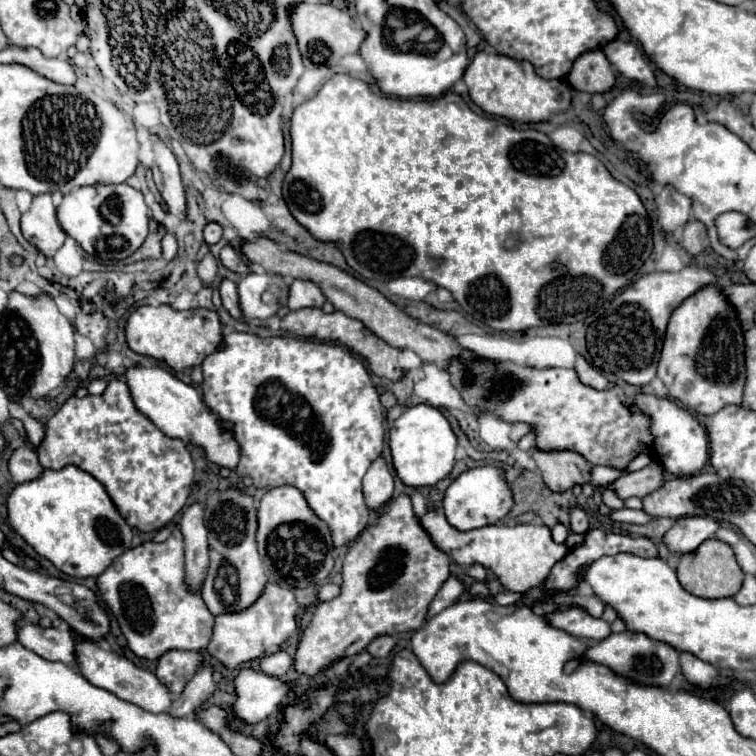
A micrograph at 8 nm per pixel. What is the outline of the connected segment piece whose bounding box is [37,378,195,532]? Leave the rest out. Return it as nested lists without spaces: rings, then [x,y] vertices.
[[[113,378],[101,396],[69,398],[45,424],[45,440],[37,448],[43,468],[77,466],[95,476],[129,526],[155,532],[167,526],[185,506],[191,492],[193,460],[183,440],[167,438],[133,404],[127,382]]]

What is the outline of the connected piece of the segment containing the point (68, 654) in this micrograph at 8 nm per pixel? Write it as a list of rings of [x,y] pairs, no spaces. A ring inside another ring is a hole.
[[[19,622],[19,642],[51,662],[63,662],[77,666],[77,652],[73,644],[73,636],[59,628],[41,628],[29,622]]]

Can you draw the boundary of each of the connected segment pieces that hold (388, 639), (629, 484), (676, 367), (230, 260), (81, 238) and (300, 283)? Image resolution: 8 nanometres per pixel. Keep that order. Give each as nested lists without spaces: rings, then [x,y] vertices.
[[[383,634],[383,636],[377,636],[369,646],[367,646],[367,652],[371,654],[371,656],[387,656],[391,650],[393,650],[393,646],[395,646],[395,640],[393,640],[393,636],[387,636],[387,634]]]
[[[653,462],[649,464],[647,468],[643,470],[637,470],[637,472],[627,472],[627,474],[621,474],[617,480],[609,482],[605,488],[613,490],[621,500],[627,500],[631,496],[639,496],[639,498],[645,498],[647,494],[655,492],[659,486],[663,484],[663,468]]]
[[[717,286],[701,288],[697,294],[689,296],[671,316],[667,334],[663,340],[663,348],[657,367],[657,380],[642,387],[645,392],[667,391],[659,387],[669,388],[669,398],[679,400],[683,406],[691,408],[697,414],[715,414],[723,406],[741,404],[743,384],[745,384],[745,358],[743,358],[743,332],[737,320],[735,310],[725,302],[725,296],[719,292]]]
[[[225,246],[223,250],[221,250],[221,262],[229,268],[229,270],[233,270],[233,272],[237,272],[237,274],[247,274],[247,272],[251,272],[251,268],[239,258],[239,254],[235,252],[235,248],[231,248],[231,246]]]
[[[109,184],[109,186],[83,186],[63,196],[63,202],[57,208],[57,220],[61,228],[79,242],[79,246],[107,262],[107,260],[125,260],[131,256],[147,238],[147,206],[143,194],[129,184]]]
[[[295,278],[289,286],[289,300],[287,306],[289,310],[301,310],[301,308],[311,308],[311,306],[323,306],[325,296],[319,290],[315,282],[309,280],[299,280]]]

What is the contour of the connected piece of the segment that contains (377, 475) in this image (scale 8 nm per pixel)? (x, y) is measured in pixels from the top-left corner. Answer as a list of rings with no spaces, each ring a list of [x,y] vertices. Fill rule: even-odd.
[[[377,458],[363,478],[363,498],[369,510],[379,512],[393,498],[393,476],[389,474],[385,460]]]

